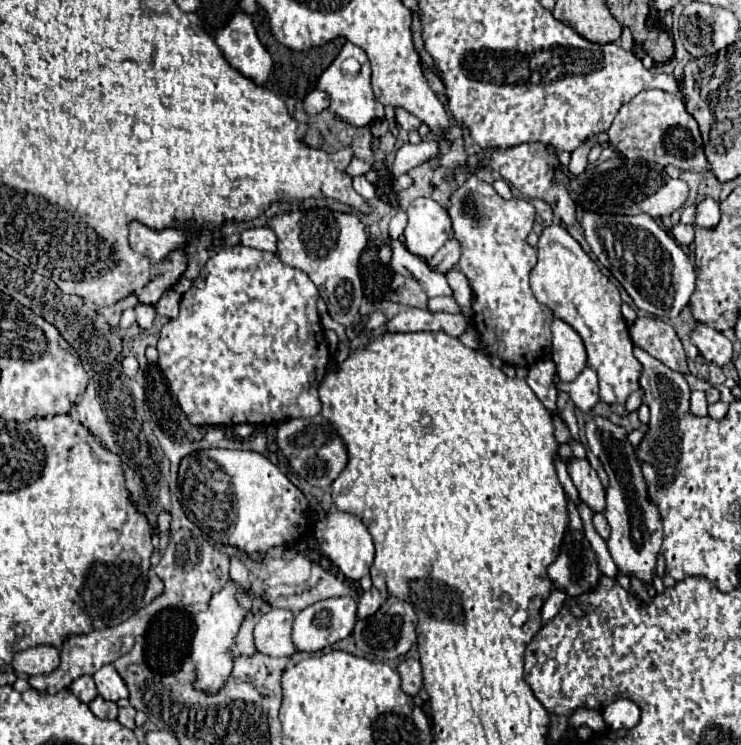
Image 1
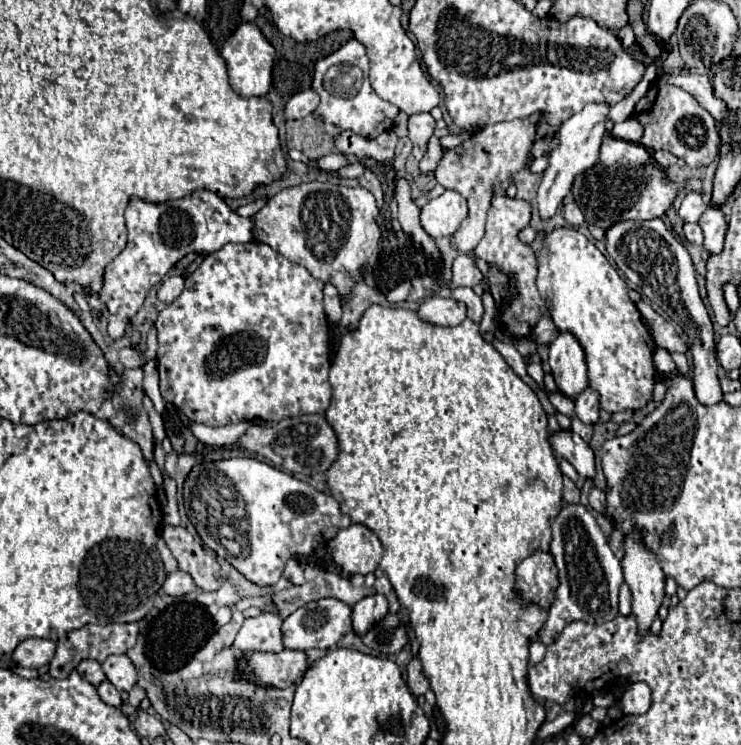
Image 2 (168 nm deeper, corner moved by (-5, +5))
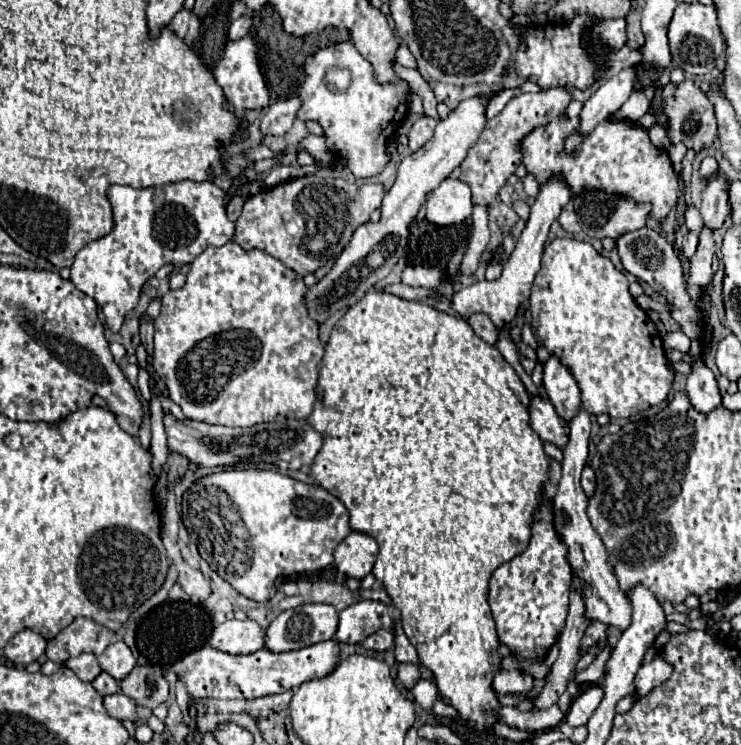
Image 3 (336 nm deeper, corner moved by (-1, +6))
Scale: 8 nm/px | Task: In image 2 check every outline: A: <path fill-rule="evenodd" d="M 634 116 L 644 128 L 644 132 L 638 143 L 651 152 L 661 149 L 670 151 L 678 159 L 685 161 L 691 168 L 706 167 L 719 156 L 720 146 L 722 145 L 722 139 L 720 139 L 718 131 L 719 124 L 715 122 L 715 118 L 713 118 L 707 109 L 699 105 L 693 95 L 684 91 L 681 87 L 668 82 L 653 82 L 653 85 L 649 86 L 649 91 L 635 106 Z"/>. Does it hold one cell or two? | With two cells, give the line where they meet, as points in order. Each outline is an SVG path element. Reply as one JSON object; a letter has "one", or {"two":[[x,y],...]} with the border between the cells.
{"A":"one"}

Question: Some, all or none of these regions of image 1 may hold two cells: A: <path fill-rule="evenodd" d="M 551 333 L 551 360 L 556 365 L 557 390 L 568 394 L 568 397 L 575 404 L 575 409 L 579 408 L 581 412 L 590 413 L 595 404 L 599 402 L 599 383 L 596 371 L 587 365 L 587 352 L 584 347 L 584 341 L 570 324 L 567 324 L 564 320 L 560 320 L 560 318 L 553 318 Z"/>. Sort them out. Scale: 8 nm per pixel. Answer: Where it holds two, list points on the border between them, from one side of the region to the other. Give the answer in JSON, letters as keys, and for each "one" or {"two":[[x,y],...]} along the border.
{"A":{"two":[[586,364],[570,381],[558,382]]}}

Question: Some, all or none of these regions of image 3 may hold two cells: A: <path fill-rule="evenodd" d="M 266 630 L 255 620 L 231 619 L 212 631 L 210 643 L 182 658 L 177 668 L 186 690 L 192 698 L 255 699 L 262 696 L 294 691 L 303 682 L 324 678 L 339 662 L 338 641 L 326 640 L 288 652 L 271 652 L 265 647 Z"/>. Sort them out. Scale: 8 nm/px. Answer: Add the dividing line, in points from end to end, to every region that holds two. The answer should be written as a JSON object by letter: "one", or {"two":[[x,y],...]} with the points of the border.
{"A":{"two":[[209,645],[234,654],[249,653],[263,647]]}}

